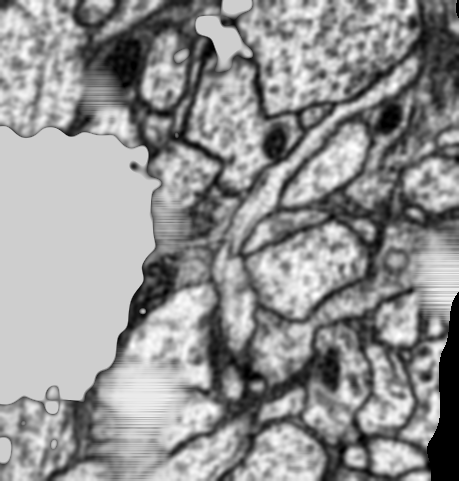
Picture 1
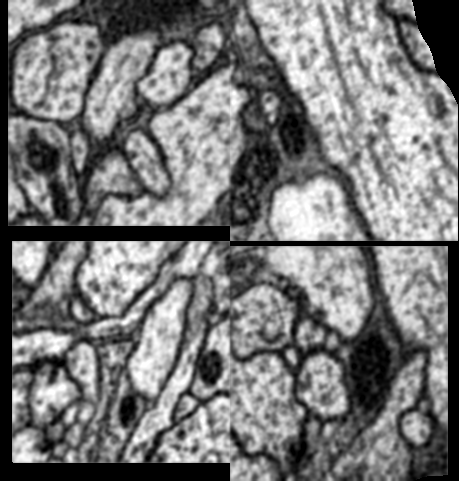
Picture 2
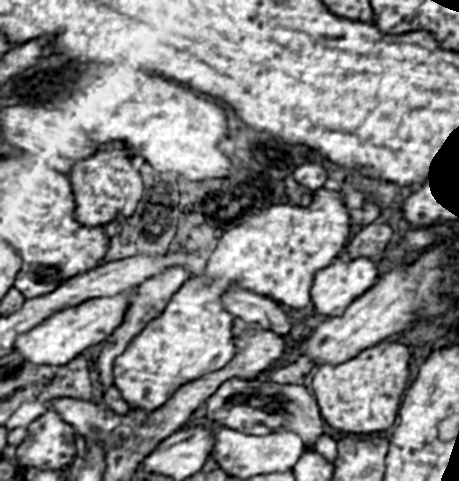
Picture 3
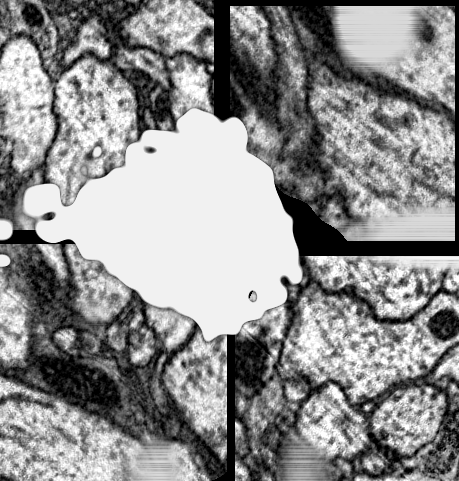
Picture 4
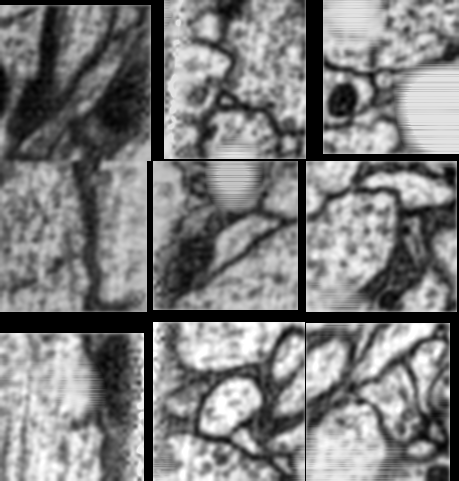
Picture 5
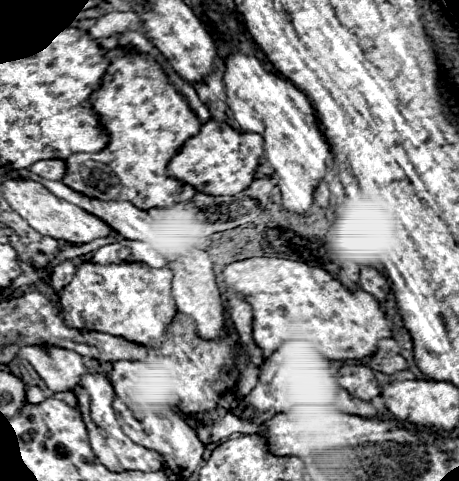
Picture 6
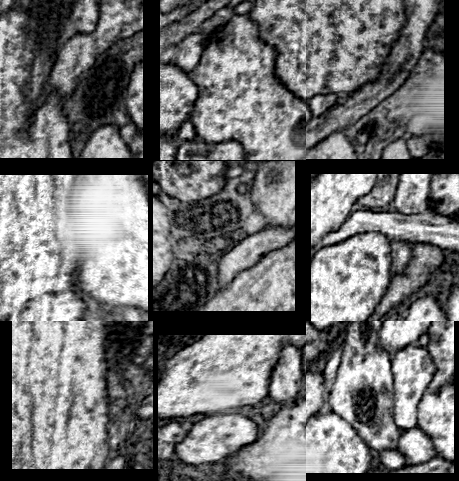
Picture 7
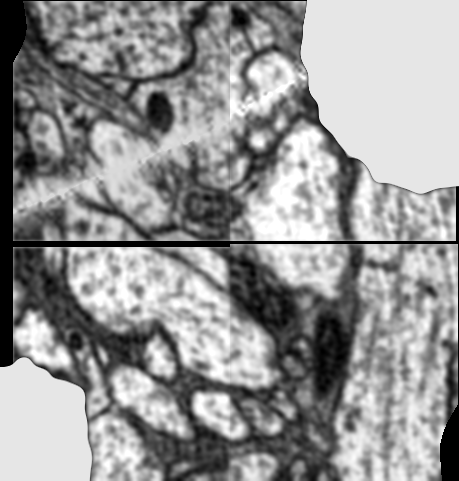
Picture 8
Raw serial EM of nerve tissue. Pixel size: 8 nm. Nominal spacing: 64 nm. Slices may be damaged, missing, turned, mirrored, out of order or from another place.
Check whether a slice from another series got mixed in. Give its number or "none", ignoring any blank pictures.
none

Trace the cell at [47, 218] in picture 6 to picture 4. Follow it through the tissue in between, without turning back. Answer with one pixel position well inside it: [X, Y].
[15, 92]

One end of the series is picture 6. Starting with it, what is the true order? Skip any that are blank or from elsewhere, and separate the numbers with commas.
6, 1, 3, 2, 7, 8, 5, 4

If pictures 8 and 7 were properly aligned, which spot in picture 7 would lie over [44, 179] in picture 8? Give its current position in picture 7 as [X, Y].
[419, 217]

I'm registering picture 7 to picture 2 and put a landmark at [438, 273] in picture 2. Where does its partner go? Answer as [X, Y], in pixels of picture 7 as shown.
[13, 143]

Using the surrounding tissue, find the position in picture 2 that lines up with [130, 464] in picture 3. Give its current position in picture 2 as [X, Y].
[25, 308]

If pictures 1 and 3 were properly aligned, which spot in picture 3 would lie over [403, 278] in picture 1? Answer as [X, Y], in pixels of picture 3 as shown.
[132, 450]

